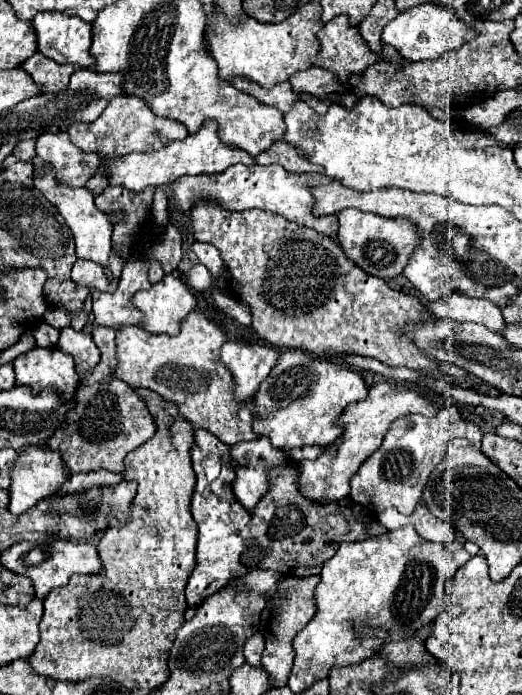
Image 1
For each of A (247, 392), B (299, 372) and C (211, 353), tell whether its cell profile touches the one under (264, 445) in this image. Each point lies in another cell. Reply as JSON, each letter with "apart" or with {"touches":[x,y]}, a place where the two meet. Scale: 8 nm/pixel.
{"A":"apart","B":{"touches":[272,443]},"C":{"touches":[243,440]}}

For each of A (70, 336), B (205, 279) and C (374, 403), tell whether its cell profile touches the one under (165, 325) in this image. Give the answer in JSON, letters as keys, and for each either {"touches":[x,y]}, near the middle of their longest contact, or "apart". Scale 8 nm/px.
{"A":"apart","B":{"touches":[186,283]},"C":"apart"}

